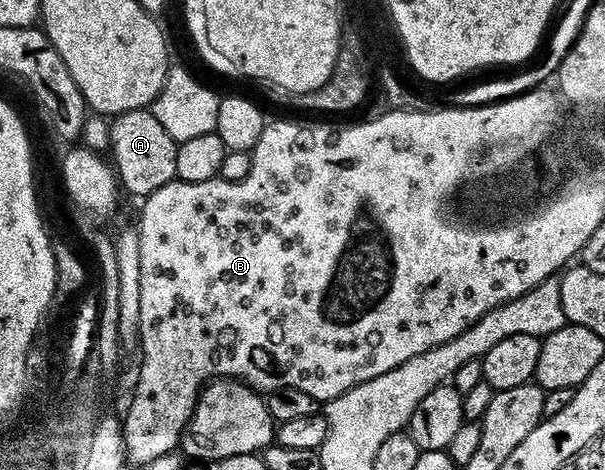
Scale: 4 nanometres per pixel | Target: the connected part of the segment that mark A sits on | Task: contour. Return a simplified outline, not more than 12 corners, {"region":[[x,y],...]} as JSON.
{"region":[[152,110],[110,125],[120,187],[143,198],[176,179],[177,142]]}

